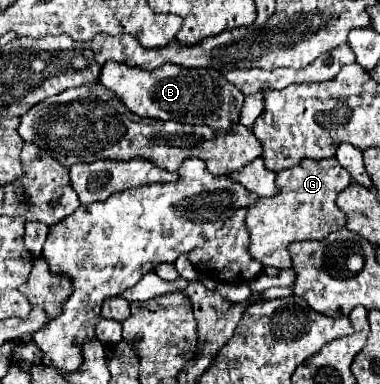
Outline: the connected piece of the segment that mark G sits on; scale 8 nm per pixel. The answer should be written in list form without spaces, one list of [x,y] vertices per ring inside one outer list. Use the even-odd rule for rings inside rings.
[[[335,157],[327,159],[303,159],[291,169],[277,173],[279,193],[269,199],[259,199],[247,211],[247,231],[249,231],[249,255],[265,267],[289,269],[289,253],[285,253],[291,241],[325,239],[329,233],[345,225],[345,215],[337,209],[335,199],[345,185],[351,183],[349,173],[341,167]]]

